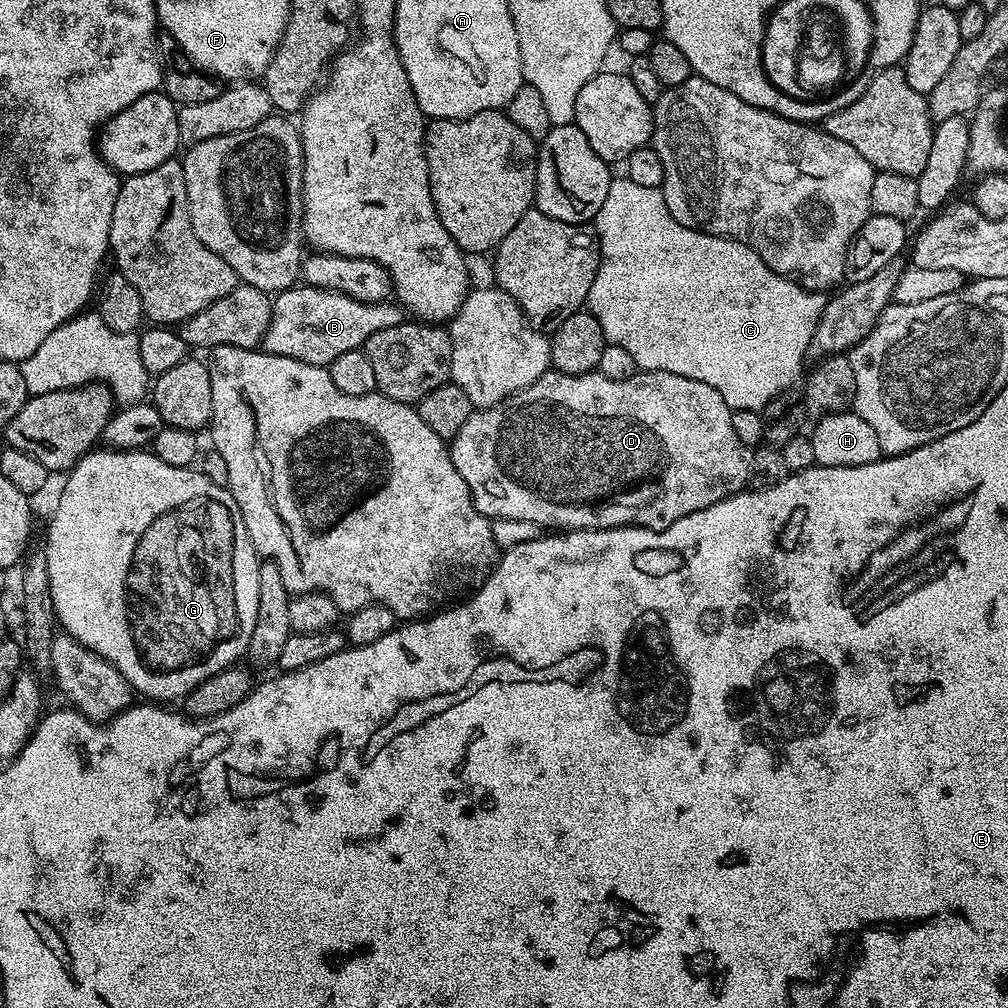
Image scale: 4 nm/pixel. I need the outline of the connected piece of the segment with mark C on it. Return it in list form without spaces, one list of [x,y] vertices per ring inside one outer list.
[[[626,178],[613,179],[610,194],[606,194],[606,202],[602,202],[602,210],[598,210],[596,215],[594,235],[600,249],[600,265],[598,274],[594,274],[594,286],[590,286],[586,308],[594,314],[594,318],[598,318],[598,326],[602,326],[605,341],[627,350],[634,358],[637,369],[645,372],[682,374],[682,378],[706,382],[706,386],[714,386],[714,390],[722,394],[728,408],[755,412],[767,409],[778,393],[789,391],[795,385],[792,383],[801,379],[805,371],[804,360],[809,359],[808,347],[814,338],[814,330],[822,318],[822,310],[826,303],[824,292],[812,292],[787,276],[779,276],[774,270],[770,270],[770,266],[766,266],[766,262],[762,262],[762,258],[754,249],[742,242],[725,236],[711,236],[690,226],[682,226],[682,222],[678,222],[674,214],[670,214],[661,189],[638,186],[638,182],[630,182]]]

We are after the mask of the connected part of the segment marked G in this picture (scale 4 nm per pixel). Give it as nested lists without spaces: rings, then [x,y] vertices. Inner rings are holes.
[[[107,446],[97,447],[87,452],[84,457],[67,473],[65,488],[62,490],[61,502],[57,512],[47,521],[48,569],[50,570],[50,594],[52,610],[65,633],[109,660],[126,678],[133,693],[142,695],[152,702],[179,701],[188,695],[194,686],[206,678],[218,674],[223,668],[233,667],[239,656],[248,650],[250,634],[254,634],[254,618],[258,618],[258,570],[262,563],[255,546],[246,534],[246,522],[242,522],[242,510],[234,502],[231,492],[222,484],[210,482],[203,471],[195,467],[179,468],[162,462],[151,450],[117,450]]]

